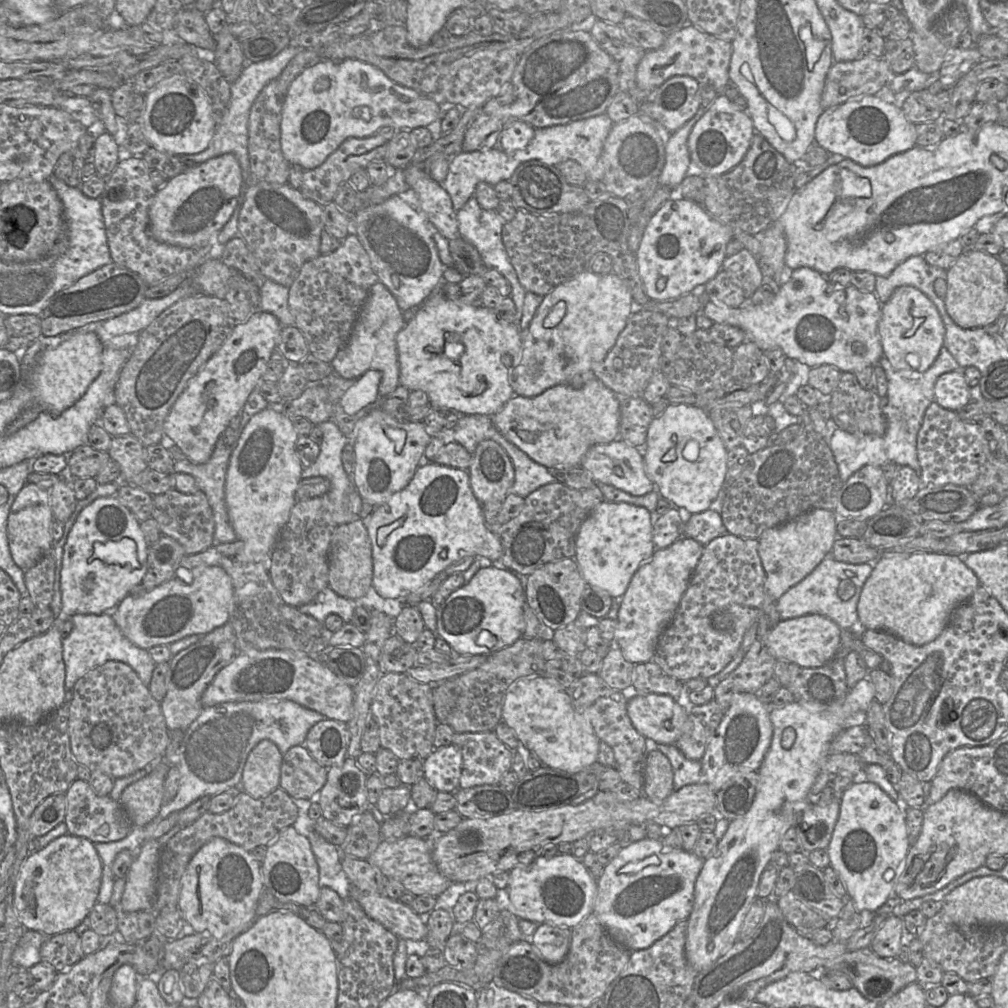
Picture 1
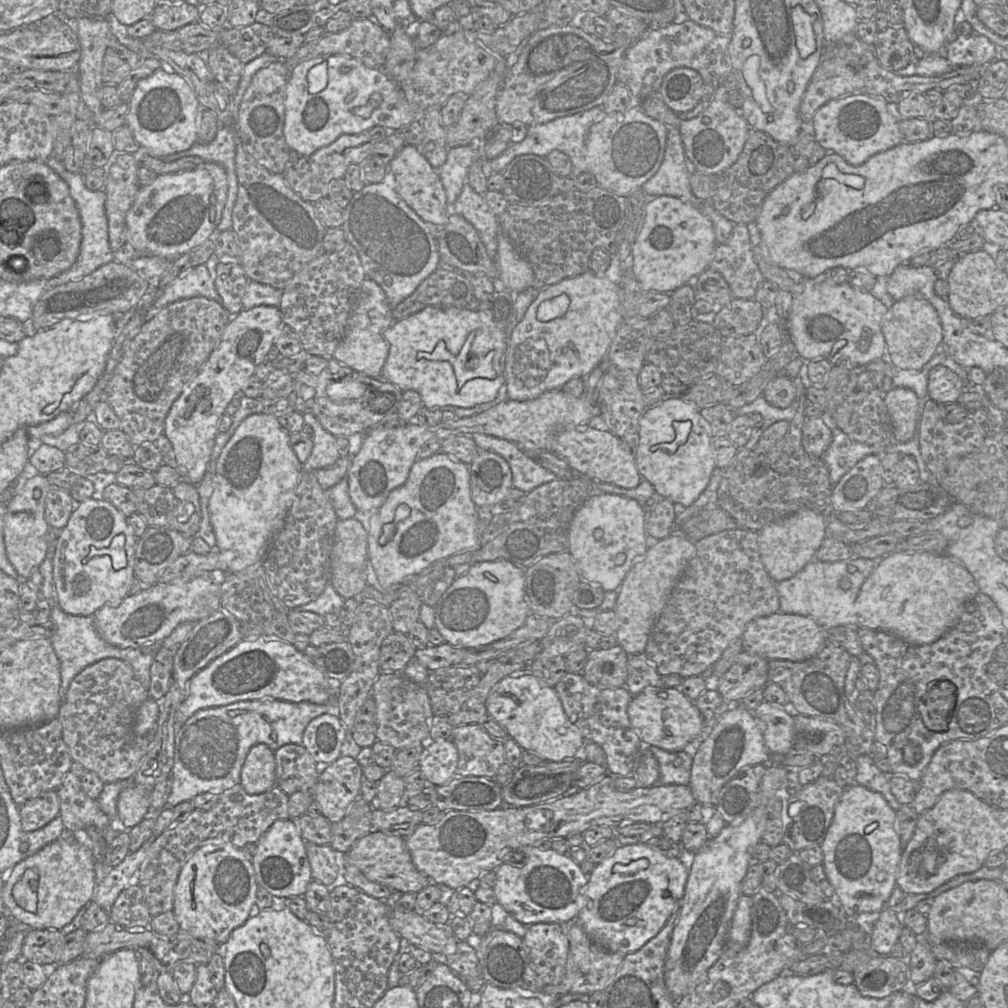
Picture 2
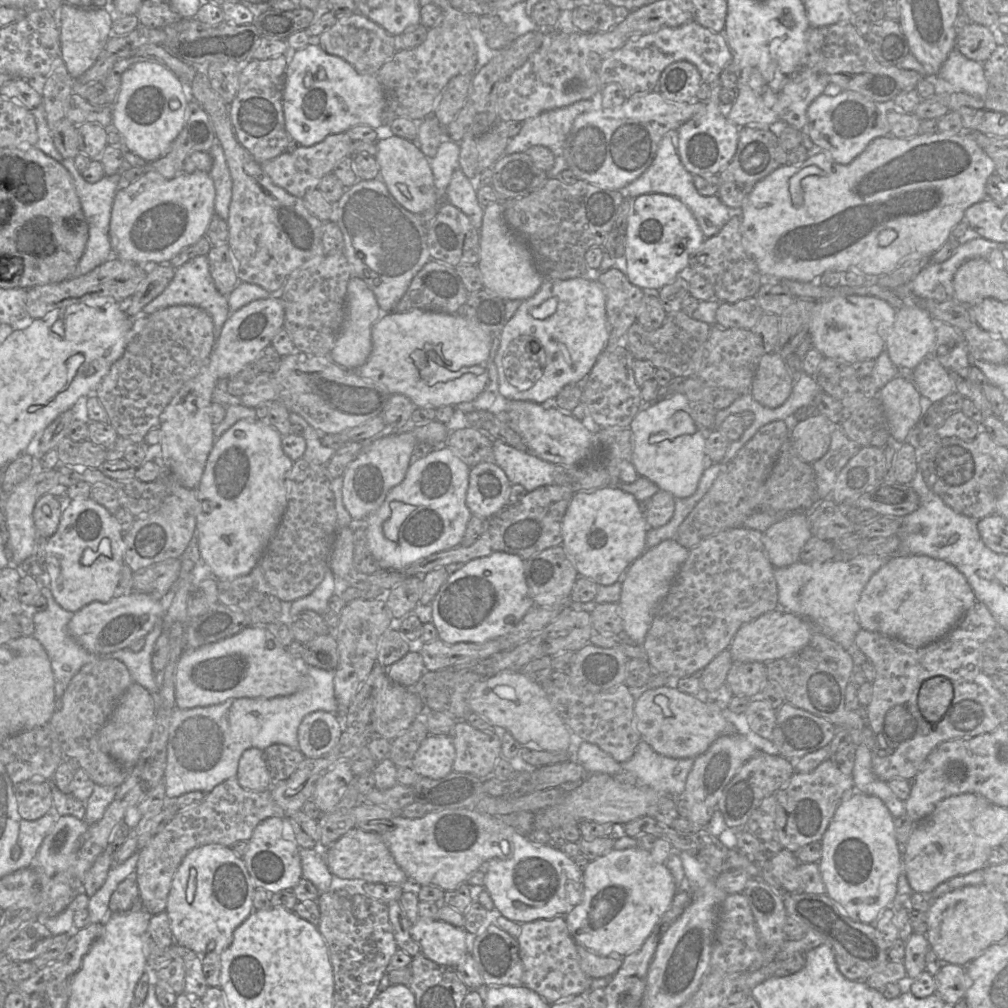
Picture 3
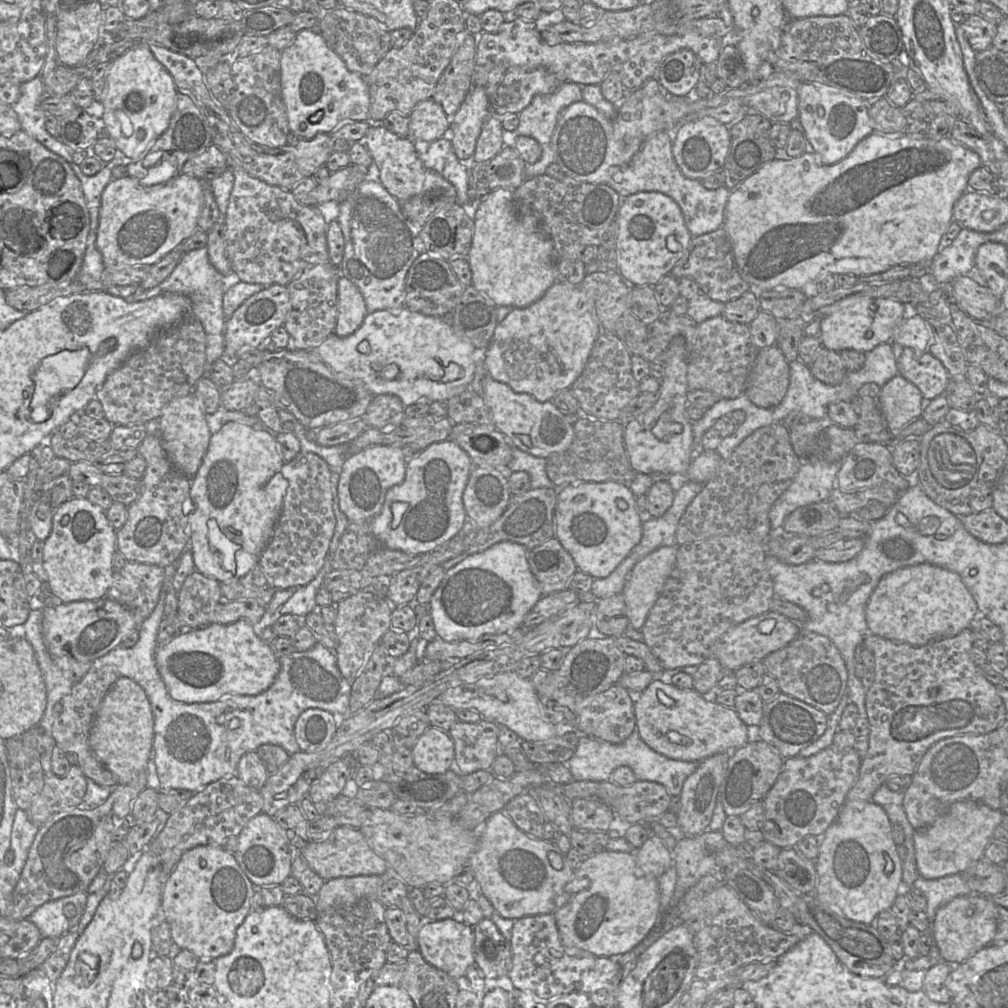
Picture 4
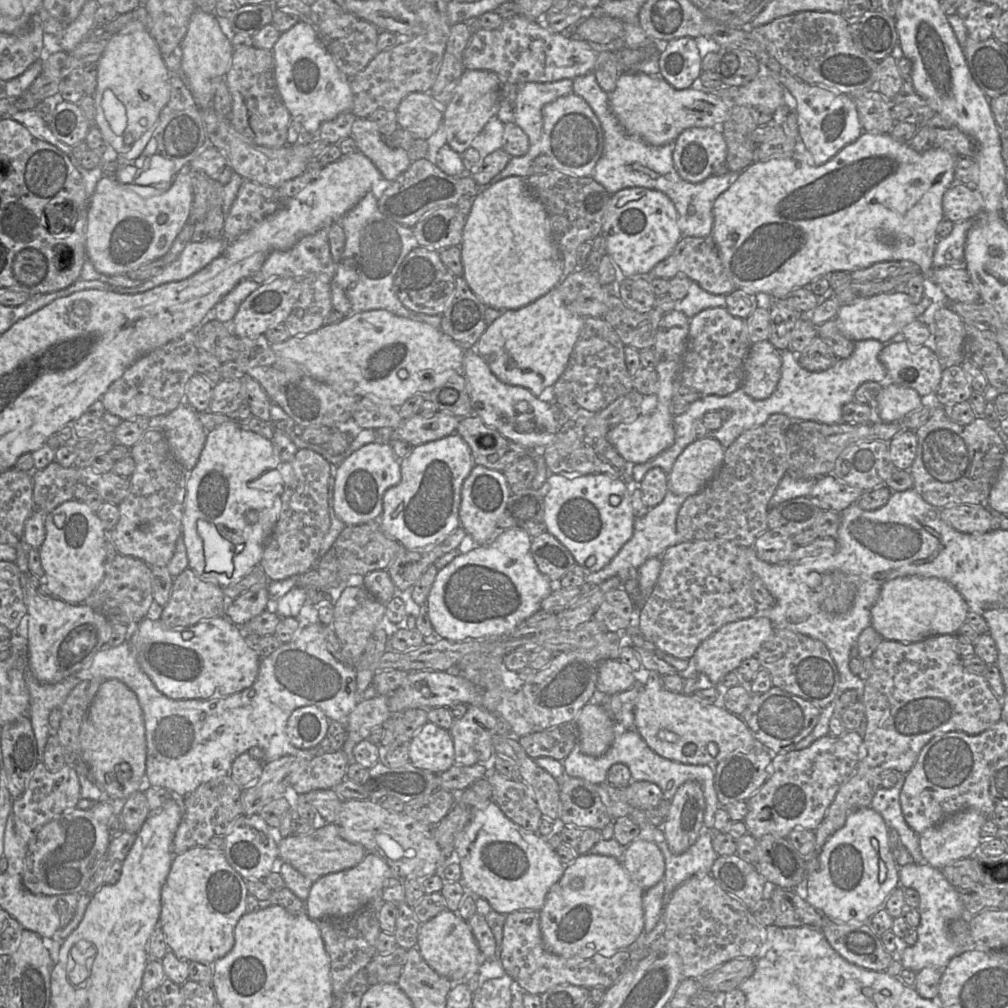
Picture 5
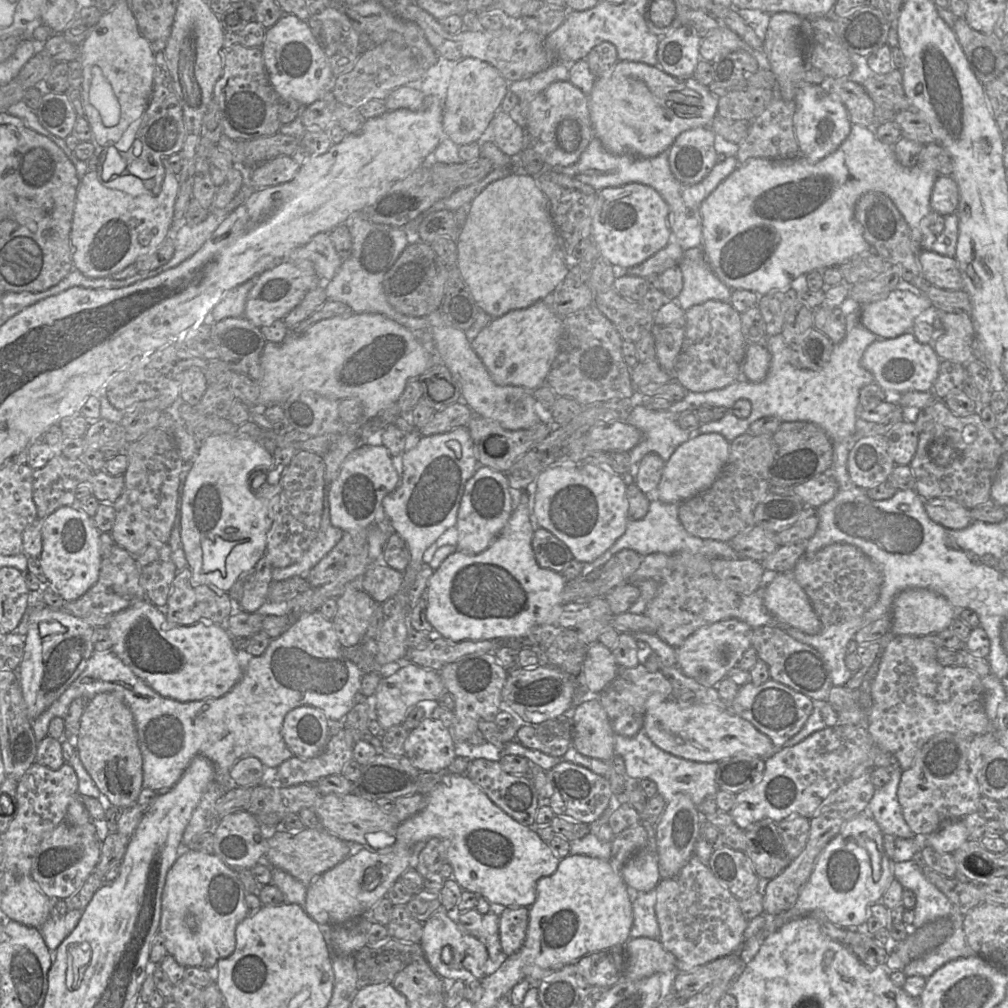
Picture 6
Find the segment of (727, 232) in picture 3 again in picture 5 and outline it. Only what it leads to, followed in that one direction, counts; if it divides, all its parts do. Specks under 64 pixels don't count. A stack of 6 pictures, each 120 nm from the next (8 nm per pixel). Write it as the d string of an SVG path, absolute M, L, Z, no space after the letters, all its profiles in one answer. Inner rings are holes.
M712 236L682 237L671 254L656 264L648 276L671 279L677 274L685 274L705 291L712 294L729 295L736 289L726 269L723 267Z

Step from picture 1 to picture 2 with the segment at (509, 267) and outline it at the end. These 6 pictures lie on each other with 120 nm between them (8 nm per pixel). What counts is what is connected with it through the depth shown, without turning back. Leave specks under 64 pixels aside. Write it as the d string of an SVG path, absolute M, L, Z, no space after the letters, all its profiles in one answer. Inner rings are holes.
M467 181L454 204L448 205L448 214L464 217L473 225L485 246L487 255L495 261L498 251L498 217L490 210L483 196L476 193Z

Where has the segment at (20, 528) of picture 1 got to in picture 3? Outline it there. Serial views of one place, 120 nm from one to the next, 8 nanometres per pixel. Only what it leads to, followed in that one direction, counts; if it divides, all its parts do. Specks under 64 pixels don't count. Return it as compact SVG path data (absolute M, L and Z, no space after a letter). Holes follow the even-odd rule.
M45 469L38 474L29 474L8 494L5 504L6 516L6 549L11 560L11 565L19 567L31 555L35 554L35 543L37 529L33 520L33 509L38 499L45 494L54 494L62 497L66 493L66 488L58 484L58 472L56 469Z

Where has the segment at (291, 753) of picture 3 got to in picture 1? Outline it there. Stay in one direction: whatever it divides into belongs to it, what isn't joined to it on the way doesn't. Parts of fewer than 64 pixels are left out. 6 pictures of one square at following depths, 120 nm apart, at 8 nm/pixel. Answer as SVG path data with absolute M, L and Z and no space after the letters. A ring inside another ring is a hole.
M295 745L283 754L280 787L294 800L315 800L327 781L328 768L320 765L305 745Z

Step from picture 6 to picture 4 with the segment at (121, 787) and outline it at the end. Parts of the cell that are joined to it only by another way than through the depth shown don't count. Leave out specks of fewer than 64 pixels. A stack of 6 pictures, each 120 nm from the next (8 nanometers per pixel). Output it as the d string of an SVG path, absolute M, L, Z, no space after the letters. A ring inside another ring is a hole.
M120 676L103 698L89 734L96 758L114 775L117 785L129 784L146 769L152 757L154 717L144 689L134 680Z

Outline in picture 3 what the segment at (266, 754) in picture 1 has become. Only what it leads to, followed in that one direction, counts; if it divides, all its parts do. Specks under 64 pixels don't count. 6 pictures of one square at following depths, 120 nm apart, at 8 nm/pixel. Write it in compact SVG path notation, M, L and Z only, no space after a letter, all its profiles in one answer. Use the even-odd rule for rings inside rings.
M251 747L242 753L237 780L243 788L251 791L265 791L271 787L271 777L263 750Z

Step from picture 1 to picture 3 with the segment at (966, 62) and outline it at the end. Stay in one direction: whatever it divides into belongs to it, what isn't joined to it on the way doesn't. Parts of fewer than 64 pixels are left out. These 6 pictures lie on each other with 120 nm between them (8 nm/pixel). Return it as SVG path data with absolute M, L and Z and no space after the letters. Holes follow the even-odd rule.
M969 23L957 34L955 48L968 59L984 63L998 46L997 34L993 29Z

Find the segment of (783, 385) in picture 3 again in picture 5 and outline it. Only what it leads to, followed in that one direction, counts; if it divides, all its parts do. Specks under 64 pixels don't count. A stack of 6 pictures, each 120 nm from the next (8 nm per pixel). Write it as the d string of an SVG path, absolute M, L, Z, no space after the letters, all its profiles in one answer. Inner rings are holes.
M771 342L752 343L745 361L745 393L754 400L770 397L779 382L781 366L781 352Z

